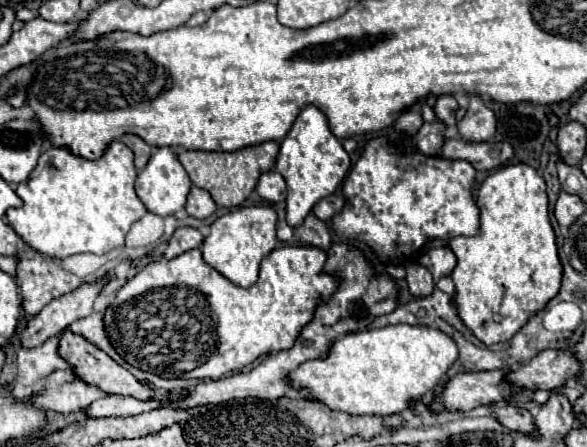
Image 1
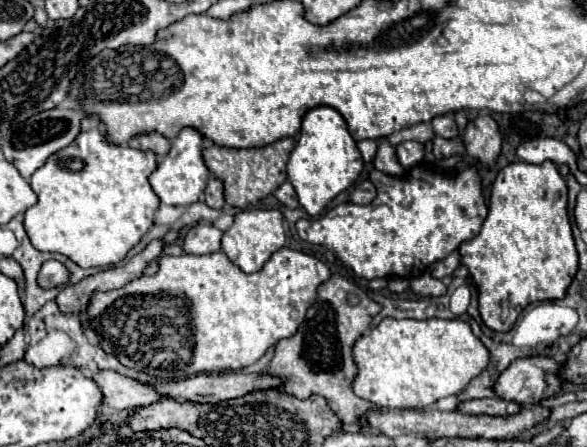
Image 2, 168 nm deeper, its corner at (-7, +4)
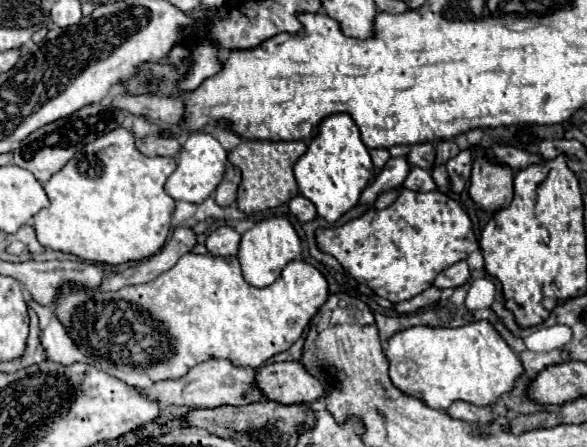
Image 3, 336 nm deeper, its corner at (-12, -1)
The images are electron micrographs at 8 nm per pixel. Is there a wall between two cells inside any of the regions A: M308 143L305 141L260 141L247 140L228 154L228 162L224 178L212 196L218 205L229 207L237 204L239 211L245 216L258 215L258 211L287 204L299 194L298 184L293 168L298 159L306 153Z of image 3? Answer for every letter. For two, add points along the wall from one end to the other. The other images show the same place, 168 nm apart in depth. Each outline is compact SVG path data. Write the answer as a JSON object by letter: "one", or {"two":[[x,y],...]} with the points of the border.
{"A":{"two":[[229,164],[235,165],[239,169],[241,176],[237,186],[236,202]]}}

